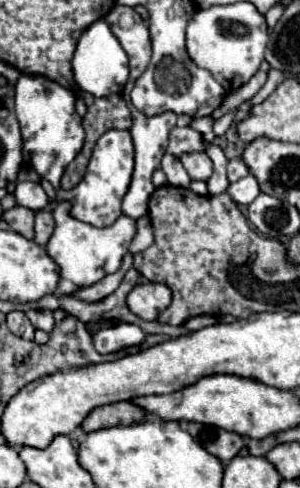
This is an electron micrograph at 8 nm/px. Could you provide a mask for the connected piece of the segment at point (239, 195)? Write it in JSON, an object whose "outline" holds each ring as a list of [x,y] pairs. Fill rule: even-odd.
{"outline":[[[247,175],[247,177],[231,183],[227,193],[233,197],[233,201],[237,205],[249,205],[261,193],[261,189],[259,189],[257,179],[253,175]]]}

